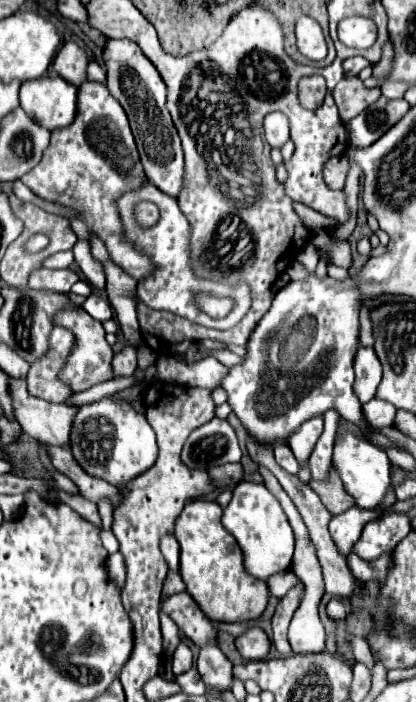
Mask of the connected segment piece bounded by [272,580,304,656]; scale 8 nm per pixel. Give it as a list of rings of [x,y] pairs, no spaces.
[[[302,580],[296,582],[296,586],[290,588],[290,592],[286,596],[280,598],[280,602],[276,604],[276,610],[274,610],[274,616],[272,616],[272,640],[274,640],[274,646],[276,650],[282,654],[282,656],[288,656],[292,650],[290,650],[290,644],[288,644],[288,624],[296,612],[296,608],[300,606],[304,598],[304,584]]]

